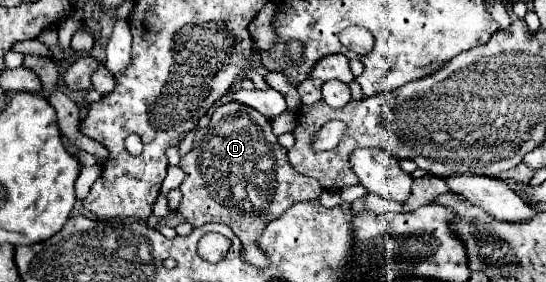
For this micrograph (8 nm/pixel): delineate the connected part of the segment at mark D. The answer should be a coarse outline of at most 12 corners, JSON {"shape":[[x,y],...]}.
{"shape":[[219,106],[181,158],[177,212],[227,224],[245,258],[271,220],[323,192],[271,120]]}

